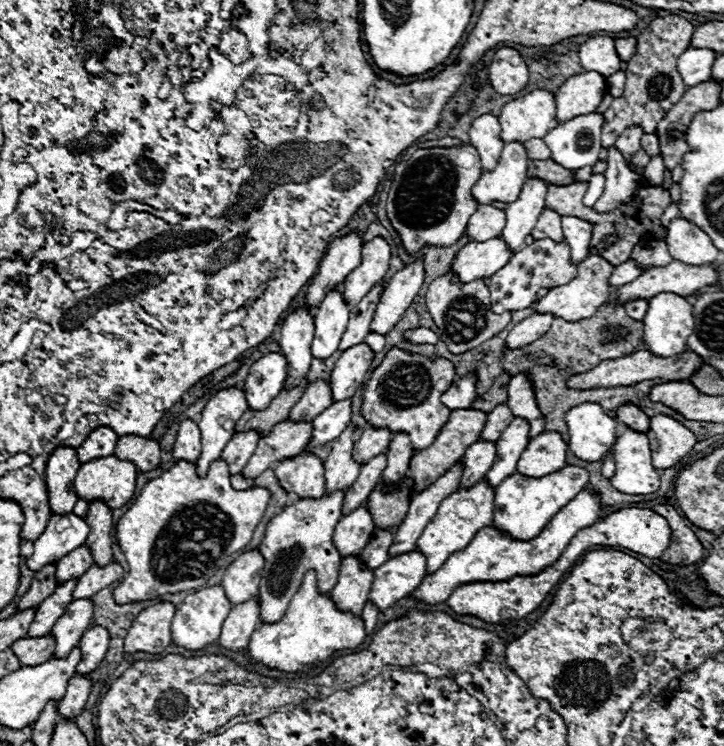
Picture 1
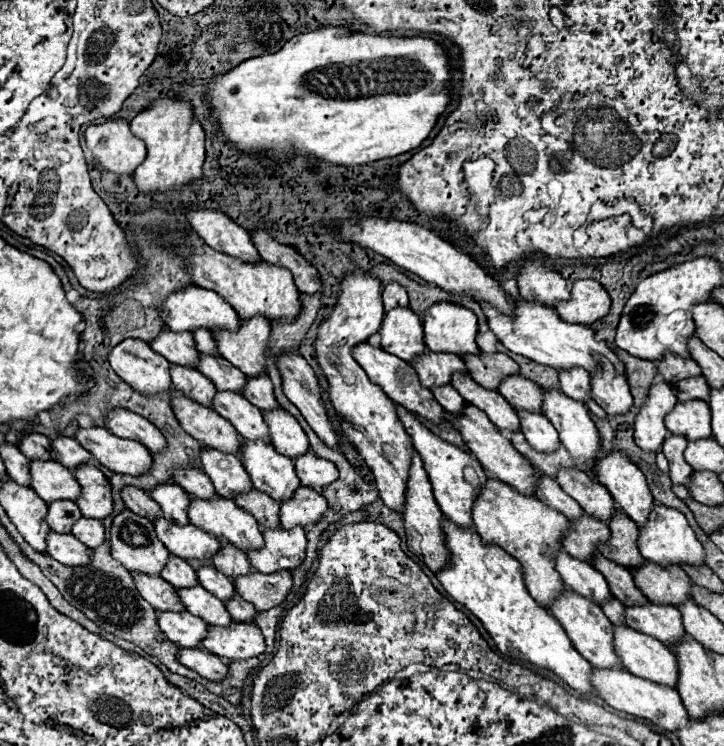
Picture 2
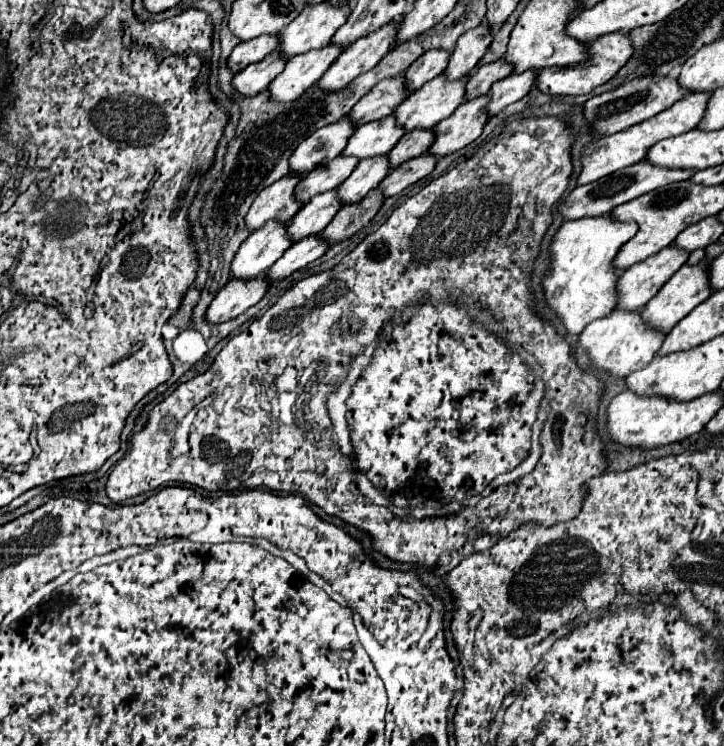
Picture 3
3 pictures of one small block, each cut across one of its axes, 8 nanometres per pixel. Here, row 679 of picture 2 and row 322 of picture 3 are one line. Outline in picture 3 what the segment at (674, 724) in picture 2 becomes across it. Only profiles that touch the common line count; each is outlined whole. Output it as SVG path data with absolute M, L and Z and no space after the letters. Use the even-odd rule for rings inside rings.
M614 310L606 318L590 322L578 334L578 346L586 350L590 366L596 370L606 370L614 378L626 378L632 372L648 366L648 362L656 356L662 340L664 334L646 326L638 312L622 312L622 310Z

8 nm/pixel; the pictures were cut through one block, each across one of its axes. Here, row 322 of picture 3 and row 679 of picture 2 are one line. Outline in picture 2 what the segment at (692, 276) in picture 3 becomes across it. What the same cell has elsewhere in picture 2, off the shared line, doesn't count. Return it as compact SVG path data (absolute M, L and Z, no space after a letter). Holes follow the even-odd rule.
M614 626L614 652L634 676L676 686L676 656L660 640L626 626Z

